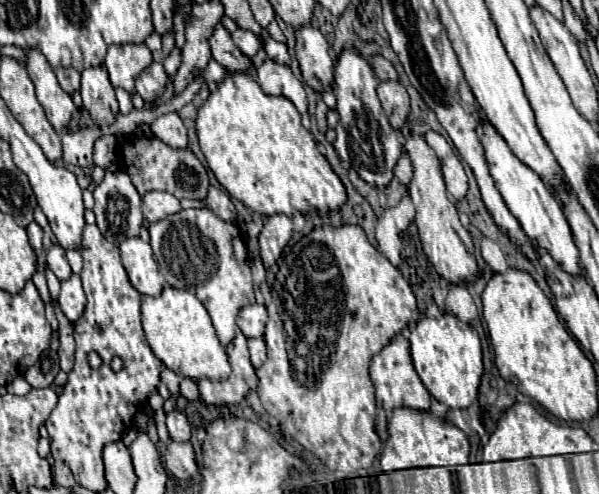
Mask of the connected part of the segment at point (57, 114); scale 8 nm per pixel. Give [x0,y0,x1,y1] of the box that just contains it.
[26,48,76,134]

